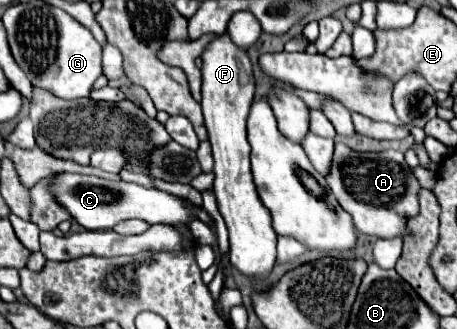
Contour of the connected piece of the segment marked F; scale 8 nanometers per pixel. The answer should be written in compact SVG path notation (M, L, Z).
M226 33L206 47L202 61L202 111L216 163L214 193L230 233L230 263L250 279L266 279L276 265L276 231L272 229L268 209L258 199L250 173L246 119L254 97L252 63L246 51L236 47Z

